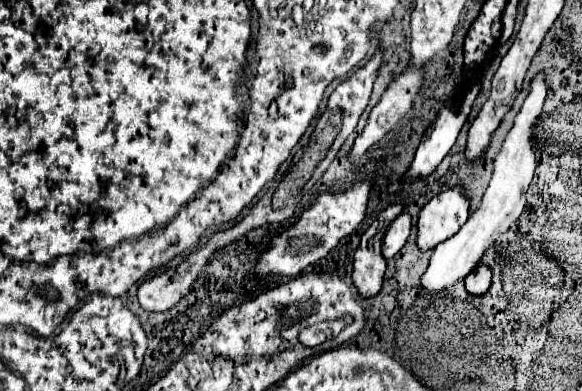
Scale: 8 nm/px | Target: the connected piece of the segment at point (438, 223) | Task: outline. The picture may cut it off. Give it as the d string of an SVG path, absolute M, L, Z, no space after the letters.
M462 185L432 197L420 211L418 219L418 247L434 249L438 243L450 239L470 215L470 199Z

